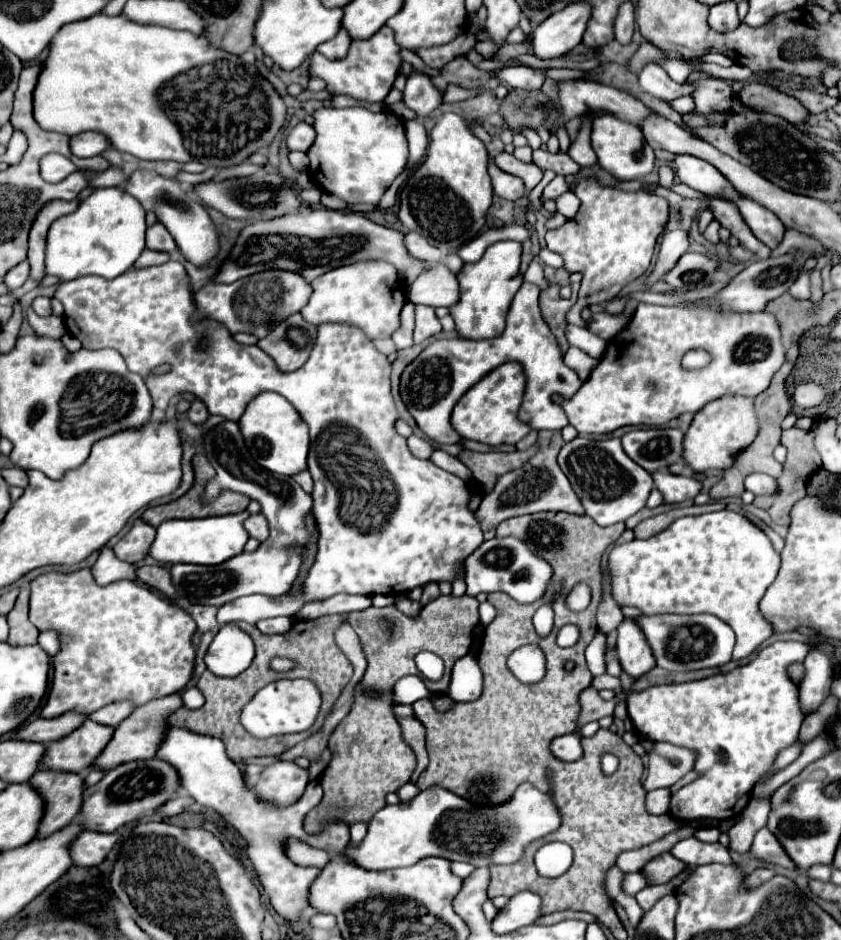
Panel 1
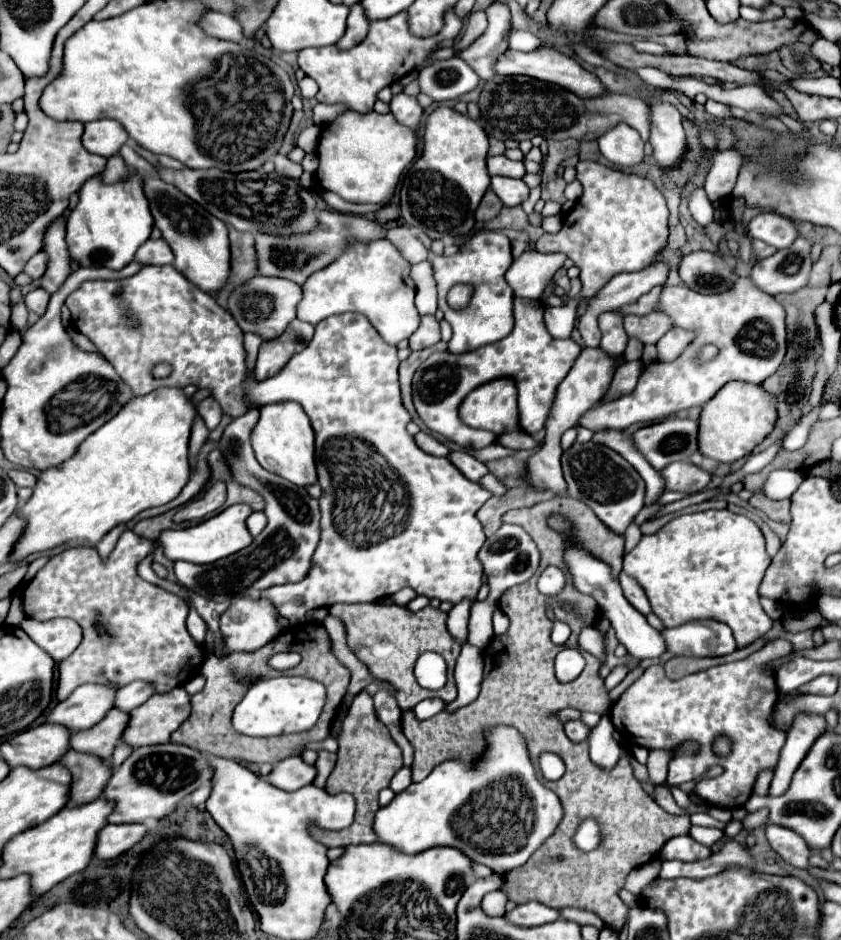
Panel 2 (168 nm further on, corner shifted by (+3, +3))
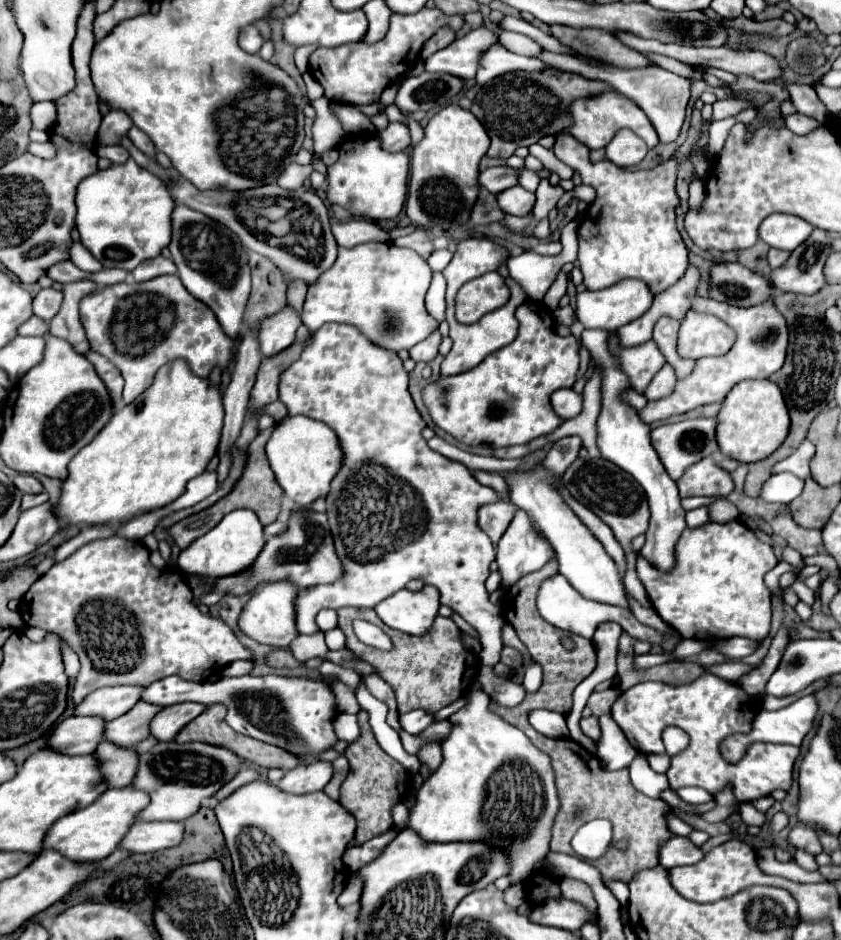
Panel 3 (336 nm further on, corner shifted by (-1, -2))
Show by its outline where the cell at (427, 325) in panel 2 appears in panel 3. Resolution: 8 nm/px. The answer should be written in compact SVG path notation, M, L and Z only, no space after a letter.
M434 330L426 340L418 342L414 348L410 348L410 358L416 362L430 362L438 354L438 346L442 342L440 330Z

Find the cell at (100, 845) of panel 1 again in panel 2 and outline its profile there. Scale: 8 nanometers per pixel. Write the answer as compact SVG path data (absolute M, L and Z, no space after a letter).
M142 823L106 825L98 835L96 857L100 857L100 859L116 859L118 855L122 855L130 847L134 847L138 841L142 841L146 833L148 833L148 827L142 825Z

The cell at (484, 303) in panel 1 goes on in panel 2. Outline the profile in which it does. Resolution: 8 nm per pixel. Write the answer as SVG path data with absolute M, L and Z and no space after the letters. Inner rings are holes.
M480 231L480 233L472 235L466 243L462 243L458 247L456 255L432 257L434 279L438 283L438 305L444 311L444 319L452 327L452 339L448 343L450 353L460 355L466 351L474 351L476 347L500 341L502 337L506 337L512 331L512 327L514 327L514 317L512 317L514 293L504 279L504 273L510 267L510 263L512 263L510 241L500 231ZM456 283L474 285L472 301L462 311L454 311L446 303L446 293Z

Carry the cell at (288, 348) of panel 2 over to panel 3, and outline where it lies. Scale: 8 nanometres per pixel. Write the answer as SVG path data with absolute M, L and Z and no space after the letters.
M304 340L304 344L294 342L292 348L282 350L278 356L262 358L262 364L256 374L256 384L250 392L250 416L256 412L254 408L278 400L278 378L280 378L282 370L288 368L292 362L296 362L308 344L310 344L310 340Z

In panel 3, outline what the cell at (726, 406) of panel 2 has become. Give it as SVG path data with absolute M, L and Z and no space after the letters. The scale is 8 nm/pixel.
M746 380L736 384L724 398L716 420L720 452L742 464L770 456L784 442L790 428L790 416L782 392L770 380Z

